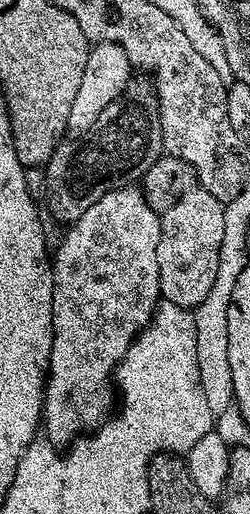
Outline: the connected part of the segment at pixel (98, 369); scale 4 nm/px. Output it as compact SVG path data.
M127 187L104 195L104 199L92 203L92 207L88 207L88 211L84 211L84 215L80 215L80 219L73 221L67 229L70 230L63 235L58 250L53 250L52 253L54 334L41 420L45 440L55 447L66 447L69 441L77 442L107 420L108 414L116 405L117 367L131 343L154 318L162 296L160 265L156 263L162 218L144 199L141 188Z

